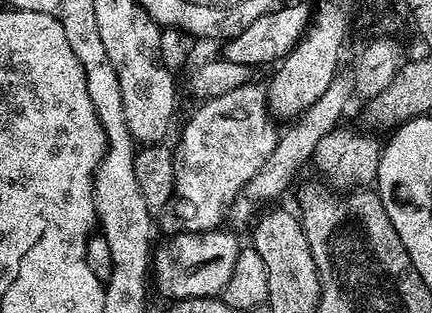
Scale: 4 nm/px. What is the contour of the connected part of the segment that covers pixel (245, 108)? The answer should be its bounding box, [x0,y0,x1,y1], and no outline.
[168,80,279,232]

